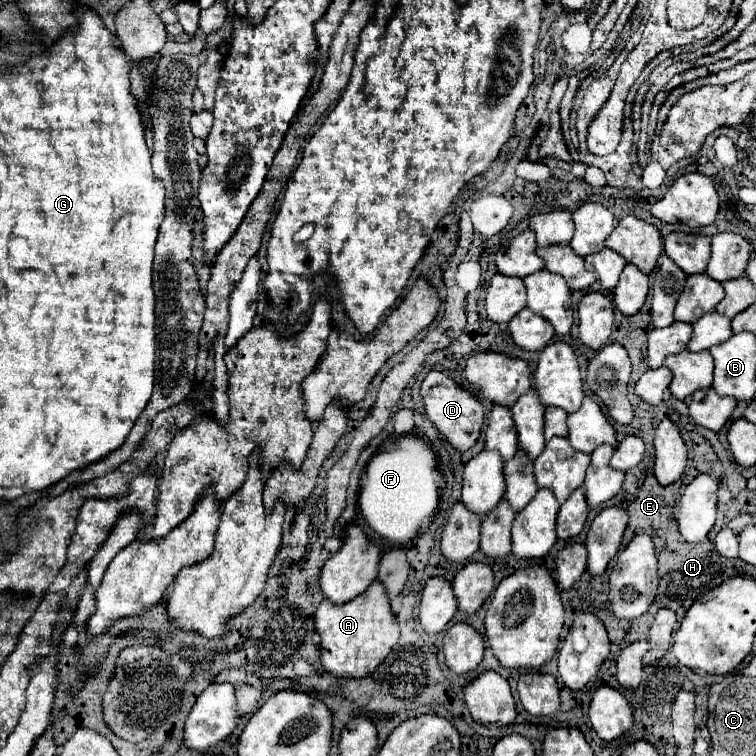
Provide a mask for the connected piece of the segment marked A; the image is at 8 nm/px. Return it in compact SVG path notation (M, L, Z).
M373 581L365 593L347 605L331 605L331 601L323 599L315 613L315 627L321 635L321 663L335 677L359 679L371 675L399 641L399 623L381 581Z

